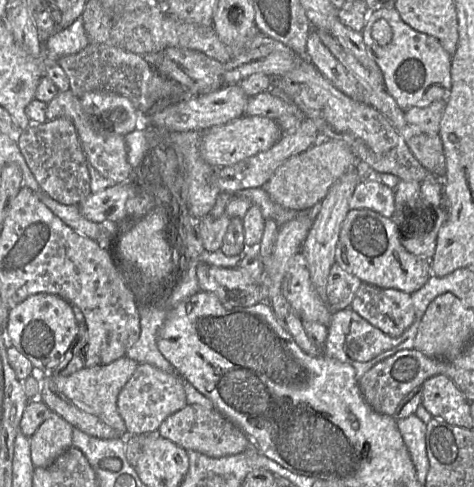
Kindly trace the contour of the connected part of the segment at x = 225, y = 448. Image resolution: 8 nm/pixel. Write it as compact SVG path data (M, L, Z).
M187 404L181 410L168 416L161 423L157 434L187 451L197 451L212 458L243 453L252 442L248 435L235 423L223 416L216 408L209 410L192 404Z

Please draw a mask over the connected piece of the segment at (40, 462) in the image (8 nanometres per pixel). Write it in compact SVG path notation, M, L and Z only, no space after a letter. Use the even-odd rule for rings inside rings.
M56 413L30 436L31 459L35 467L48 467L72 445L73 426Z

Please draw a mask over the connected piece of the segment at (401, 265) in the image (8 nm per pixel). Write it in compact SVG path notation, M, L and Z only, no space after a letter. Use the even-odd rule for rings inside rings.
M365 208L348 211L341 225L335 261L363 283L408 294L422 288L432 275L429 259L415 256L402 246L395 221Z

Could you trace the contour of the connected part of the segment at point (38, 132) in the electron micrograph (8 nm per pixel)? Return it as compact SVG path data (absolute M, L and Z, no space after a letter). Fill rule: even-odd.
M64 117L32 123L16 136L19 149L41 189L61 204L79 204L91 191L88 159L74 124Z

